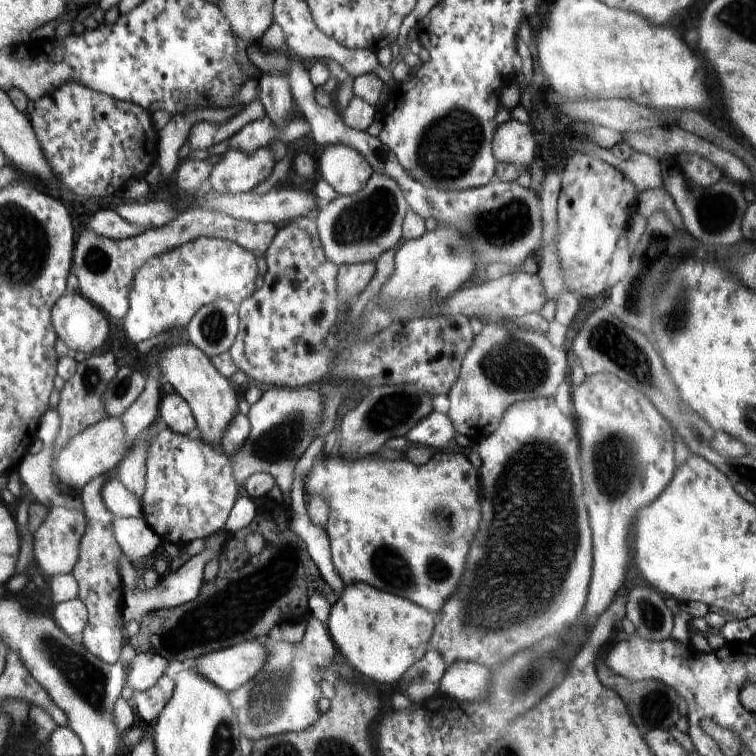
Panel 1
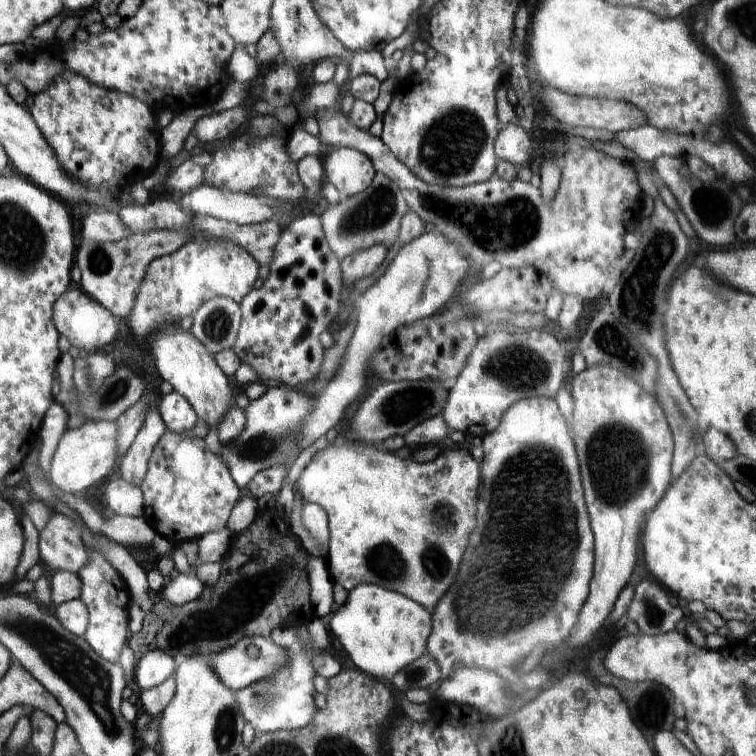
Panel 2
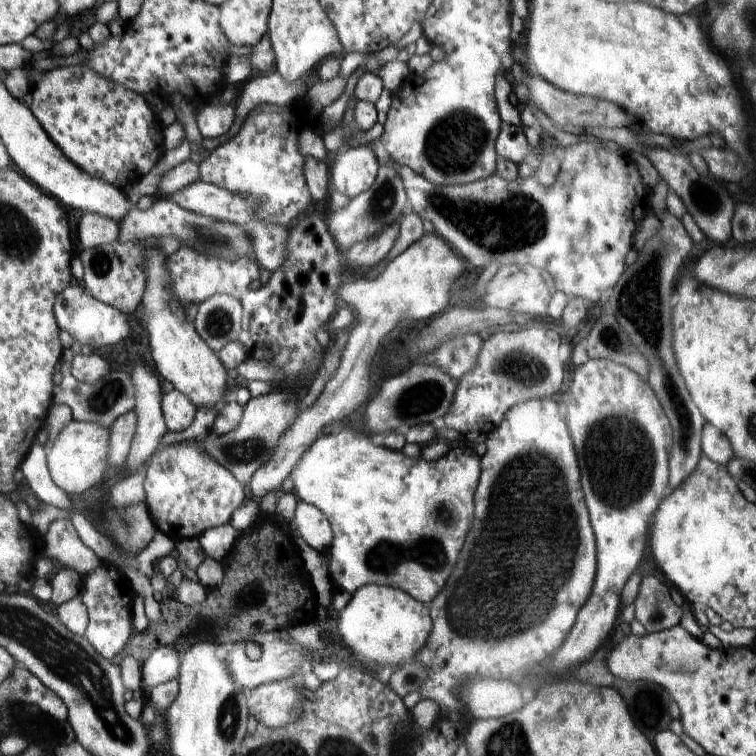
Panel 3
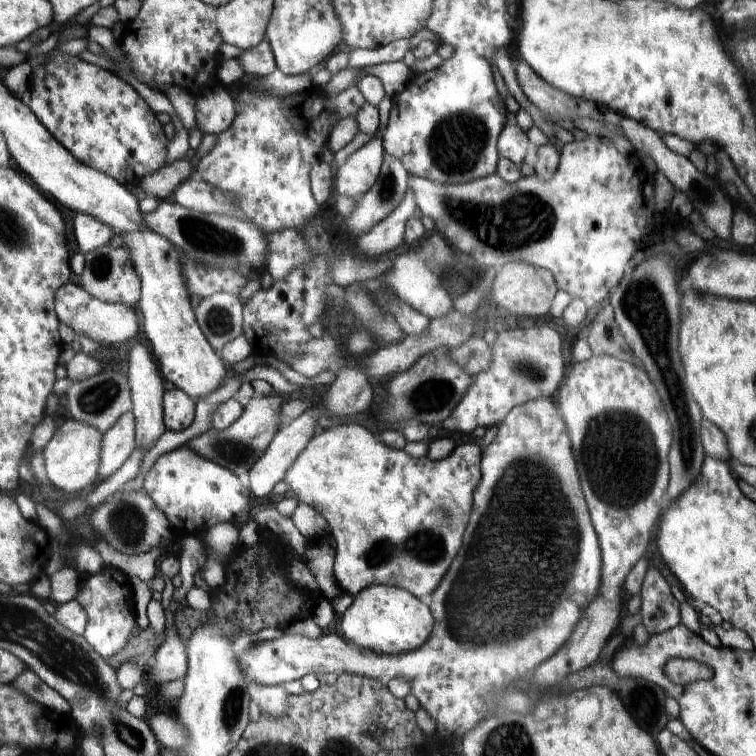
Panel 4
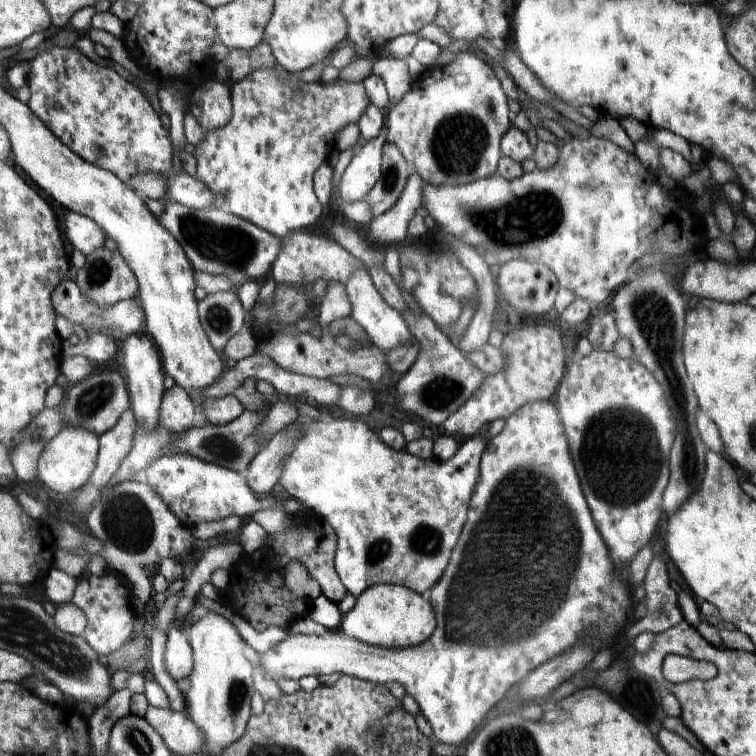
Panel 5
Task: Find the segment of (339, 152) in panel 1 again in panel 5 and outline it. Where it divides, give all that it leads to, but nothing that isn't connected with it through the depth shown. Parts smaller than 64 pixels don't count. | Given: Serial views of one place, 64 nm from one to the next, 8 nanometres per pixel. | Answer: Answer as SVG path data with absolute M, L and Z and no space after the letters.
M382 128L375 139L367 141L354 154L337 186L337 195L342 200L352 203L368 196L368 192L377 183L376 180L379 180L378 176L382 174L383 146L386 140L387 132Z

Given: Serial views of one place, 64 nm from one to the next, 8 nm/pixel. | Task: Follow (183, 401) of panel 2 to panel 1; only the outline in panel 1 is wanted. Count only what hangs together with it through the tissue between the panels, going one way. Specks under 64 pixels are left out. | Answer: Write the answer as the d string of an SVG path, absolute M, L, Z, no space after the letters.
M177 393L164 395L161 417L165 425L179 434L193 434L198 428L191 406Z

